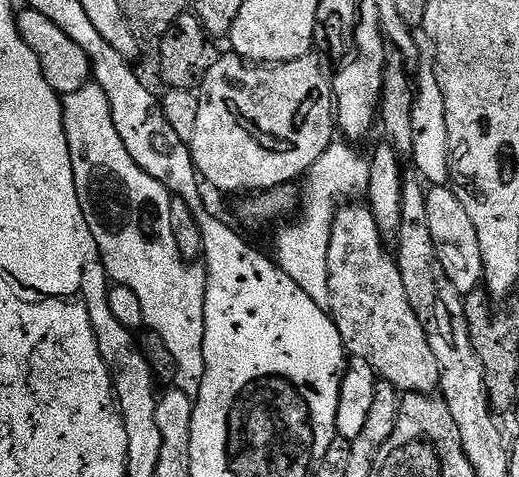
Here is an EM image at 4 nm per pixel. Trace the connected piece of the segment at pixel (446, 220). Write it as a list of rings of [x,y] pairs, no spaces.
[[[435,186],[428,191],[425,210],[429,217],[429,230],[433,234],[433,246],[437,246],[437,258],[441,258],[441,266],[449,282],[453,282],[461,294],[476,291],[483,284],[481,242],[477,242],[477,229],[465,206],[461,206],[461,198],[457,198],[450,186]]]

